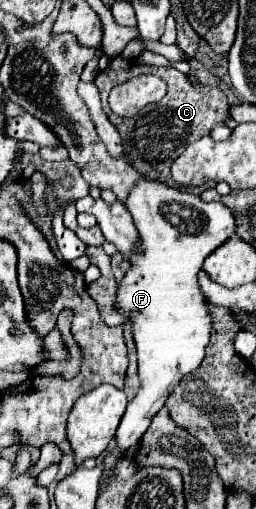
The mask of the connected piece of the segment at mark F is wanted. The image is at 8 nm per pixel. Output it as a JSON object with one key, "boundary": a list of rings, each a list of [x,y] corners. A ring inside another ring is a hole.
{"boundary":[[[142,178],[134,190],[130,190],[126,208],[134,218],[134,226],[140,232],[140,252],[132,256],[132,268],[124,274],[118,286],[116,306],[132,322],[134,340],[138,348],[138,376],[142,380],[142,390],[130,400],[122,422],[116,430],[116,446],[104,456],[104,482],[114,478],[114,468],[120,462],[124,450],[138,444],[144,436],[152,414],[156,414],[168,394],[176,384],[190,372],[194,372],[208,346],[212,318],[206,308],[206,298],[196,286],[196,274],[202,268],[204,258],[222,246],[228,238],[236,236],[236,220],[228,206],[220,202],[202,202],[200,196],[180,192],[158,180]],[[172,204],[188,206],[196,210],[202,218],[202,230],[198,234],[180,234],[174,224],[166,218]],[[202,298],[202,310],[198,310],[198,300]]]}

